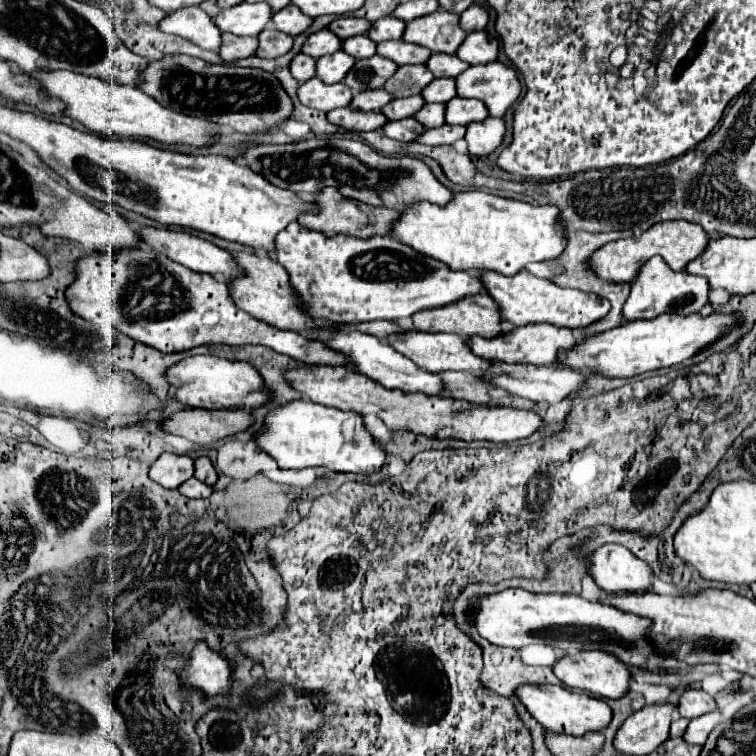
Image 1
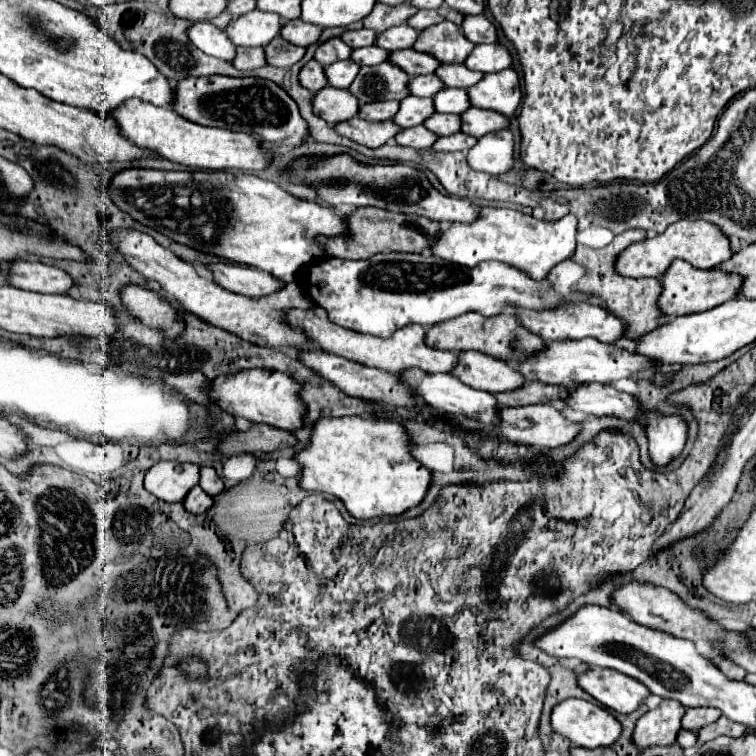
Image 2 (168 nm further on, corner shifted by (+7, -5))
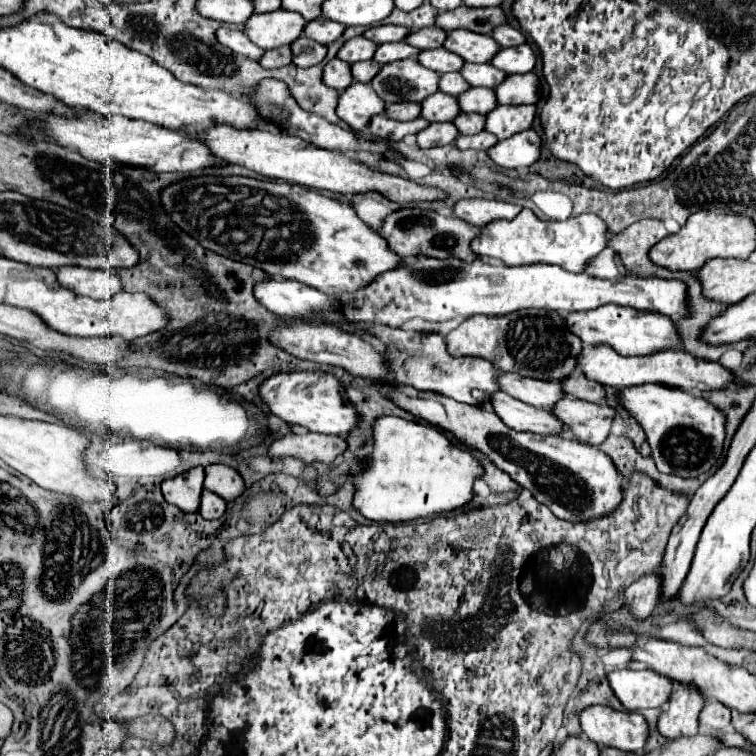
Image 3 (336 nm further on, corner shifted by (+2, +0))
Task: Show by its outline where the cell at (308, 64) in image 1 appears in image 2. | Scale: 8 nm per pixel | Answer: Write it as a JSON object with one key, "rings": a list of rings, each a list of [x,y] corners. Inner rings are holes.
{"rings":[[[310,60],[302,70],[300,70],[300,84],[312,92],[318,92],[322,88],[328,86],[328,78],[324,74],[324,68],[316,62],[316,60]]]}

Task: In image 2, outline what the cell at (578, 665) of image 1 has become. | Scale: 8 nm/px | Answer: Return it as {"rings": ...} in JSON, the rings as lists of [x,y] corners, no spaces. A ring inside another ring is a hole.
{"rings":[[[592,668],[586,674],[578,676],[578,684],[592,694],[606,708],[630,714],[642,706],[642,702],[650,696],[646,686],[640,686],[636,678],[628,678],[626,674],[618,674],[608,668]]]}

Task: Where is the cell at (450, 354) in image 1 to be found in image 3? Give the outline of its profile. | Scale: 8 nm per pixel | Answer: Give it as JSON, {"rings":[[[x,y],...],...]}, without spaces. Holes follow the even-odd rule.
{"rings":[[[497,371],[497,383],[501,391],[539,409],[551,409],[563,397],[561,383],[557,381],[541,381],[533,377],[521,377],[517,373]]]}

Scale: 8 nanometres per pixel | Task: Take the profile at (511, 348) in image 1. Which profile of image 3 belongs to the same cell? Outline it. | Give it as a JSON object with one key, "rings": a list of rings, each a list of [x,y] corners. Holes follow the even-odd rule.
{"rings":[[[599,343],[599,345],[589,345],[583,347],[581,353],[577,355],[577,369],[589,379],[597,381],[603,387],[631,387],[631,385],[645,385],[645,383],[659,383],[659,385],[669,385],[677,389],[693,389],[699,387],[701,391],[711,391],[711,389],[721,389],[727,387],[733,381],[733,375],[721,367],[719,363],[711,363],[705,359],[697,359],[689,353],[683,351],[653,351],[649,355],[631,355],[623,357],[615,353],[609,345]]]}

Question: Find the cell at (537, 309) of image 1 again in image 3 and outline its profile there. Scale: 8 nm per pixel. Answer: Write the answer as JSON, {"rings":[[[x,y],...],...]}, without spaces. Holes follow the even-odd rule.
{"rings":[[[601,305],[597,309],[591,309],[589,313],[585,311],[569,313],[565,315],[565,327],[573,335],[577,335],[585,345],[607,343],[619,355],[641,355],[641,353],[651,353],[657,349],[679,347],[681,343],[675,333],[675,325],[671,317],[665,317],[661,313],[651,313],[651,311],[629,309],[623,305]]]}

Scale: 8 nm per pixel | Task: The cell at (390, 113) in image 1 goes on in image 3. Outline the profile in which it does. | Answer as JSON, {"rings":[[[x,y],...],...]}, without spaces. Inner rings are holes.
{"rings":[[[433,93],[421,101],[421,117],[427,121],[453,121],[457,117],[457,101],[453,95],[447,93]]]}

